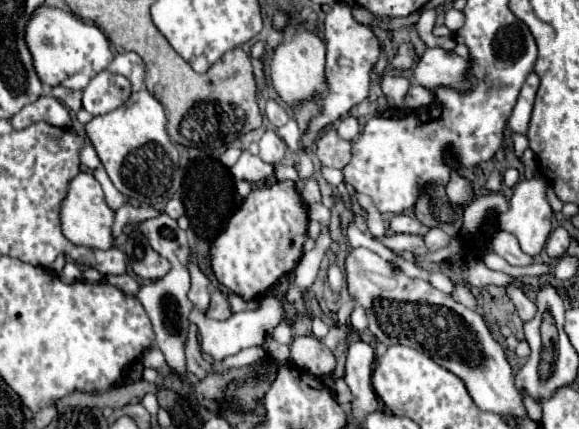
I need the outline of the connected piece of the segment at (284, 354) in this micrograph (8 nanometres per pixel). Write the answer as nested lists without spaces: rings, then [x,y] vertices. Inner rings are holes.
[[[272,337],[266,339],[266,343],[262,345],[262,349],[264,349],[272,359],[276,359],[276,361],[280,361],[280,363],[288,361],[288,357],[290,357],[290,347],[276,343]]]

